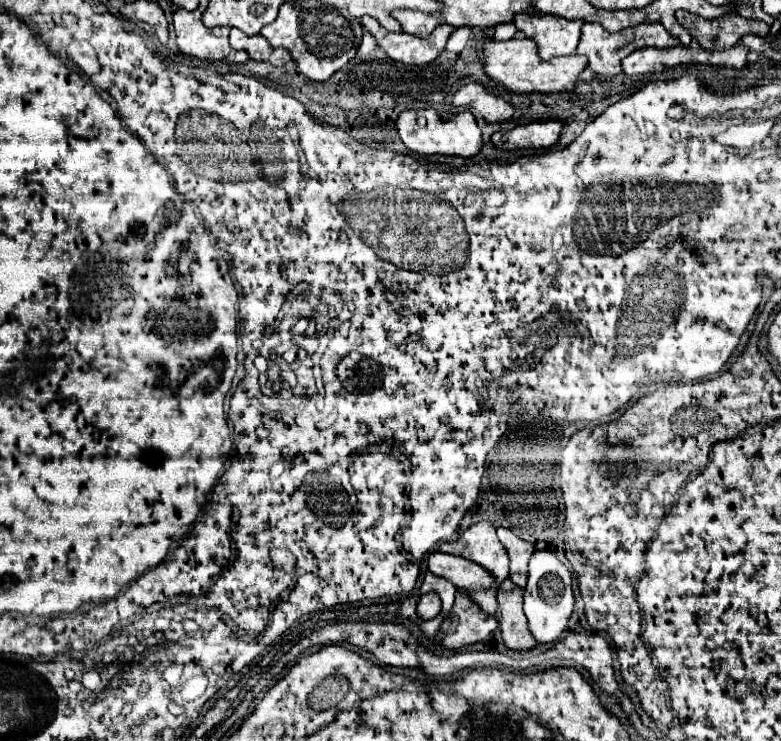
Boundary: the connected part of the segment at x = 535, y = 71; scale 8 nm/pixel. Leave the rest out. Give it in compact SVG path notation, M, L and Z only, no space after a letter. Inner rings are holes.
M513 37L509 41L487 41L483 47L487 61L485 71L497 85L513 93L563 93L573 91L581 71L587 67L587 57L571 55L571 57L553 57L551 61L543 61L537 53L535 41L529 37Z

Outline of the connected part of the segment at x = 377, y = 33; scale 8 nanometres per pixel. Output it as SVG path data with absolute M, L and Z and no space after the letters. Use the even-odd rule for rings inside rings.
M365 15L361 23L391 59L405 65L427 65L435 61L449 39L449 27L437 27L429 37L417 37L409 33L391 33L369 15Z

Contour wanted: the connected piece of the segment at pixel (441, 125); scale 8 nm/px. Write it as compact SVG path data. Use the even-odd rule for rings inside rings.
M419 109L419 111L403 111L397 119L397 131L401 135L401 141L407 149L419 153L419 155L461 155L461 157L473 157L481 151L481 129L475 121L475 117L469 111L461 113L441 113L435 109Z

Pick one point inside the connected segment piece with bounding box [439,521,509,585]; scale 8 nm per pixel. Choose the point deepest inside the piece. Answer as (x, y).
(479, 543)

